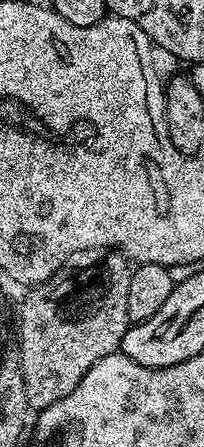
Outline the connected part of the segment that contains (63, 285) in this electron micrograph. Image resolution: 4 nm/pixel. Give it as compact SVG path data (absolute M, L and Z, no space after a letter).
M109 253L98 267L85 267L74 275L58 273L53 278L28 288L21 303L21 320L17 323L17 331L21 334L21 372L23 386L27 389L27 401L34 412L39 413L55 401L63 401L83 377L103 357L118 354L125 330L131 326L127 317L127 292L131 290L131 273L133 267L130 260L120 253Z

